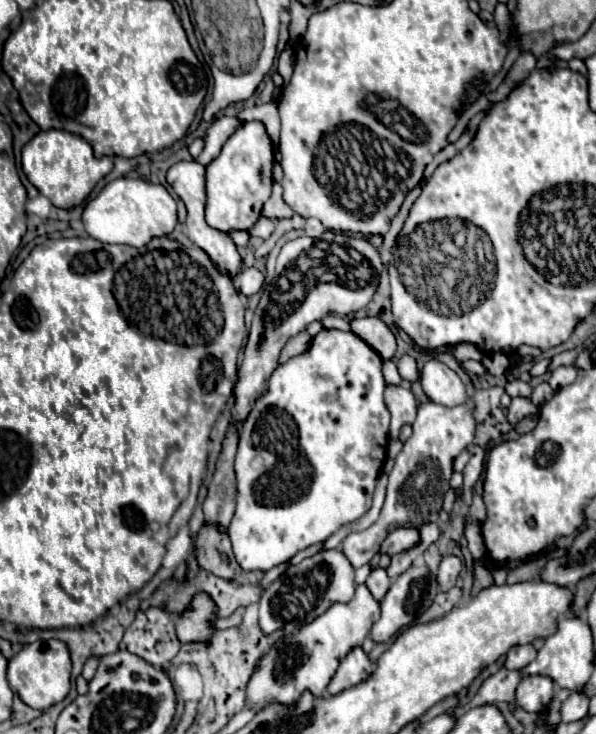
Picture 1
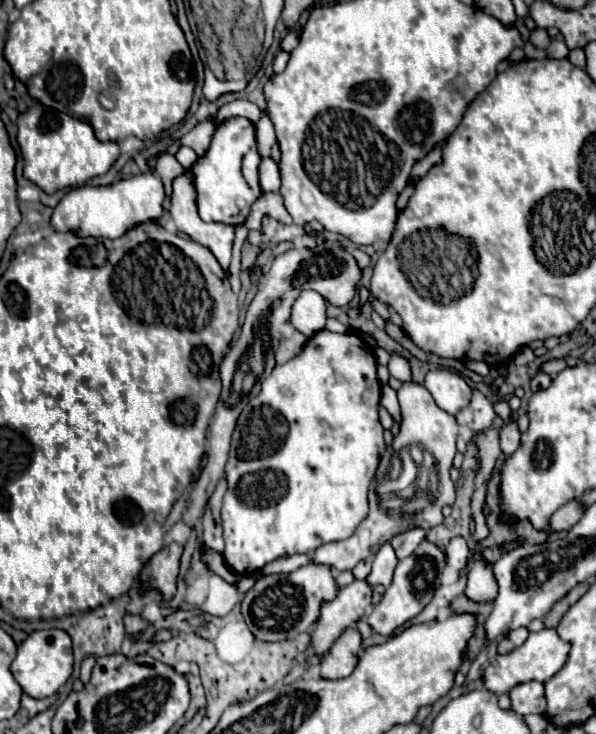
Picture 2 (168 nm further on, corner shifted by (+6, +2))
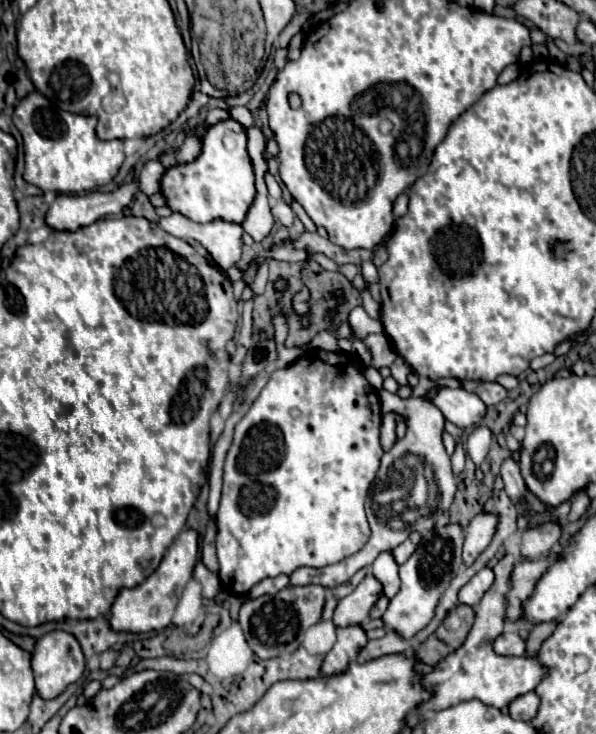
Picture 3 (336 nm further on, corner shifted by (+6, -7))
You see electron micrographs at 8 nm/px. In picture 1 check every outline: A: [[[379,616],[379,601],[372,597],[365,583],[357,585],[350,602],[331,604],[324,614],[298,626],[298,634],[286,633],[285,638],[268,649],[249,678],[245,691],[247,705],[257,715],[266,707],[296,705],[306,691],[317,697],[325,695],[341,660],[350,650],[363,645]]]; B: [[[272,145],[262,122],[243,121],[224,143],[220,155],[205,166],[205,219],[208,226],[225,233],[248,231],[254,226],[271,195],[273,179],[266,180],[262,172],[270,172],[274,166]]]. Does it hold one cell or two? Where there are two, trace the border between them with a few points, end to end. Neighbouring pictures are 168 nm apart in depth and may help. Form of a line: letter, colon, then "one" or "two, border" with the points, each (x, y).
A: one
B: one

